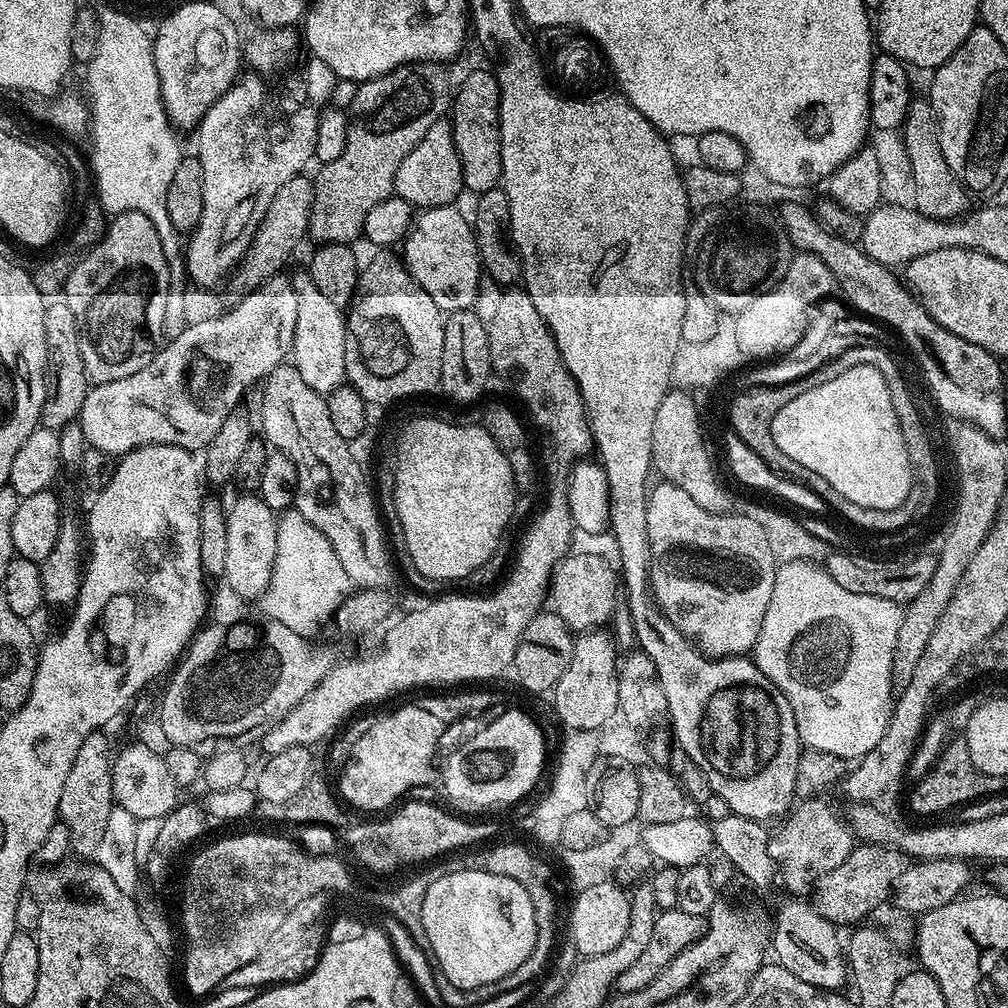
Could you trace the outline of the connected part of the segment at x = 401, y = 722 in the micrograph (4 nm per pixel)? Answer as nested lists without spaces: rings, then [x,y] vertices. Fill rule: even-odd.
[[[410,702],[405,708],[396,708],[385,714],[381,720],[376,720],[360,737],[355,737],[357,745],[356,756],[350,758],[348,772],[344,778],[344,792],[348,799],[356,801],[360,812],[371,808],[380,811],[381,805],[392,800],[396,793],[407,797],[411,788],[424,788],[432,779],[437,779],[438,772],[432,769],[436,760],[436,747],[440,744],[446,732],[446,726],[425,710],[420,710],[416,702]]]

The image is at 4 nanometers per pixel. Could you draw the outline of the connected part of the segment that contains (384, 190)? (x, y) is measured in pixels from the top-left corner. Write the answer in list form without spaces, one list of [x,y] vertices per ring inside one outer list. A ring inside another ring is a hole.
[[[421,60],[415,64],[402,64],[392,72],[382,74],[373,80],[365,80],[354,94],[354,102],[350,109],[348,133],[346,134],[346,150],[334,158],[334,162],[323,165],[320,173],[314,176],[314,206],[310,210],[308,236],[323,244],[347,244],[360,240],[366,214],[378,202],[393,195],[394,178],[398,174],[398,166],[402,166],[402,158],[422,142],[422,137],[434,122],[445,119],[449,115],[454,95],[453,81],[448,81],[447,67],[431,60]]]

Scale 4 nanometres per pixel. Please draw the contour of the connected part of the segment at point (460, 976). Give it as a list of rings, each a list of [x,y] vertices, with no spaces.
[[[483,867],[458,870],[430,882],[426,898],[422,898],[422,930],[426,930],[427,951],[438,958],[442,974],[446,974],[454,986],[465,990],[486,986],[498,982],[498,978],[506,978],[506,974],[518,970],[518,966],[530,958],[530,950],[536,945],[534,902],[530,902],[524,885],[514,882],[514,878],[490,874]]]

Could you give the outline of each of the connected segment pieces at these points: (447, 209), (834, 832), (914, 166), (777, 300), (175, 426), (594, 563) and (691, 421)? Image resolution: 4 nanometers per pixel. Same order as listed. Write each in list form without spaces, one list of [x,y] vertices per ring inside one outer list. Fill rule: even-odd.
[[[452,204],[425,208],[415,217],[411,232],[402,241],[402,263],[409,274],[434,298],[445,314],[467,312],[475,306],[482,283],[480,251],[473,225]]]
[[[824,798],[801,799],[791,809],[784,822],[785,824],[782,828],[778,829],[777,832],[773,831],[768,837],[770,858],[774,858],[782,884],[784,880],[785,886],[792,891],[789,893],[793,897],[800,898],[805,894],[811,893],[816,885],[819,884],[821,878],[826,874],[830,874],[830,870],[838,870],[838,866],[842,866],[842,862],[846,862],[846,858],[852,853],[854,847],[854,832],[846,823],[846,820],[846,825],[844,825],[843,818],[824,801]]]
[[[913,99],[908,116],[904,119],[902,135],[906,157],[909,158],[910,175],[913,179],[912,204],[926,218],[954,220],[969,211],[970,193],[960,179],[952,173],[940,145],[940,126],[936,122],[936,112],[927,99]]]
[[[793,255],[786,274],[766,294],[758,294],[750,306],[735,313],[742,354],[752,362],[768,362],[791,353],[806,334],[810,317],[821,302],[836,288],[836,280],[817,256]]]
[[[287,275],[272,276],[261,288],[243,293],[239,299],[229,312],[205,316],[182,330],[182,334],[172,336],[157,351],[150,366],[142,366],[138,374],[105,384],[92,384],[78,417],[80,432],[85,440],[83,443],[89,448],[102,450],[110,457],[119,458],[147,444],[169,444],[189,450],[203,450],[210,442],[214,442],[214,434],[218,434],[218,430],[222,430],[222,422],[226,422],[226,418],[237,411],[241,405],[240,399],[256,383],[257,387],[267,380],[279,364],[289,359],[294,322],[298,322],[298,298]]]
[[[576,552],[564,557],[552,572],[550,608],[557,612],[573,633],[600,630],[612,619],[618,593],[618,572],[604,556],[596,552]]]
[[[670,390],[666,398],[662,398],[662,406],[658,406],[658,415],[654,417],[654,434],[652,435],[652,467],[658,473],[661,472],[663,479],[669,484],[678,486],[711,512],[729,511],[728,492],[720,485],[720,480],[716,477],[716,464],[712,461],[712,456],[708,453],[709,441],[696,433],[695,412],[692,410],[692,404],[686,398],[685,391]]]

